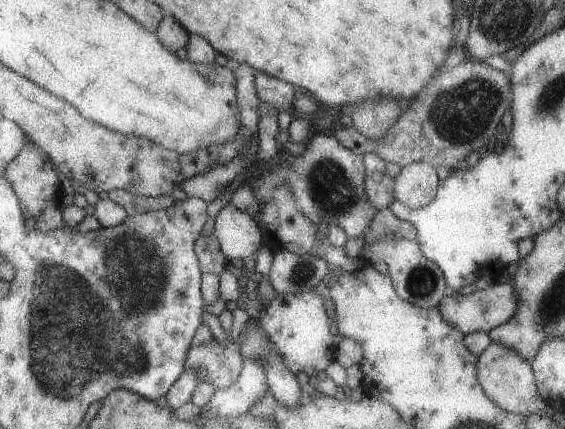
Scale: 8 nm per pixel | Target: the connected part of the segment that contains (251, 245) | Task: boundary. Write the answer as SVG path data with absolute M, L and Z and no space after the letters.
M232 202L220 211L215 222L215 232L220 238L222 250L231 262L234 258L257 255L266 244L261 224Z

